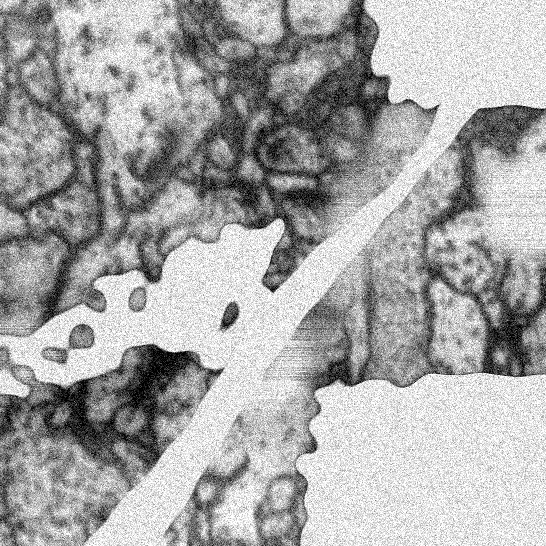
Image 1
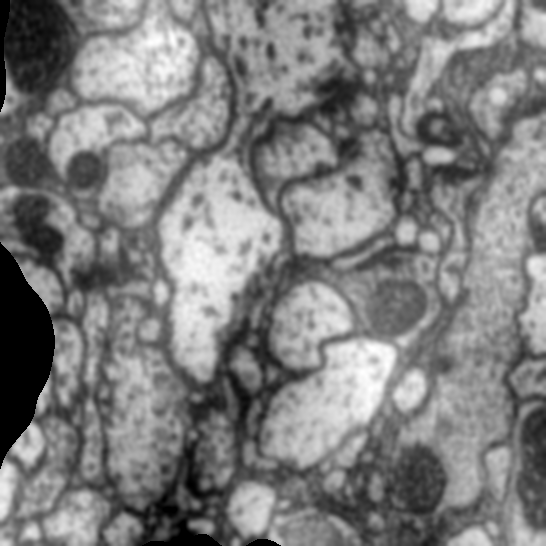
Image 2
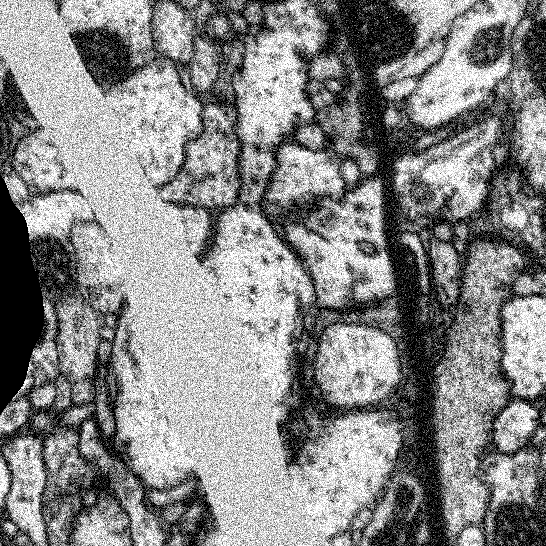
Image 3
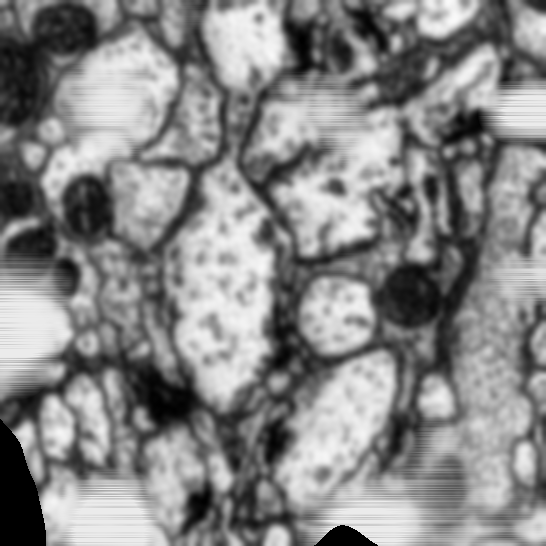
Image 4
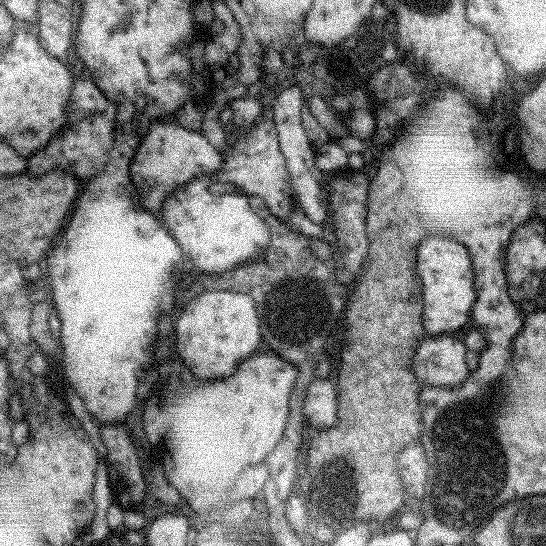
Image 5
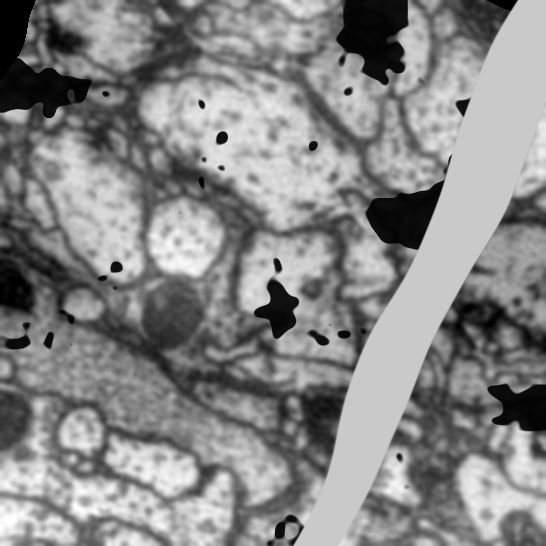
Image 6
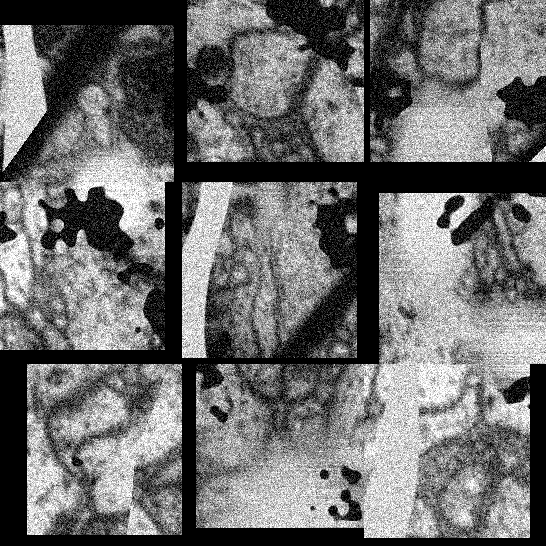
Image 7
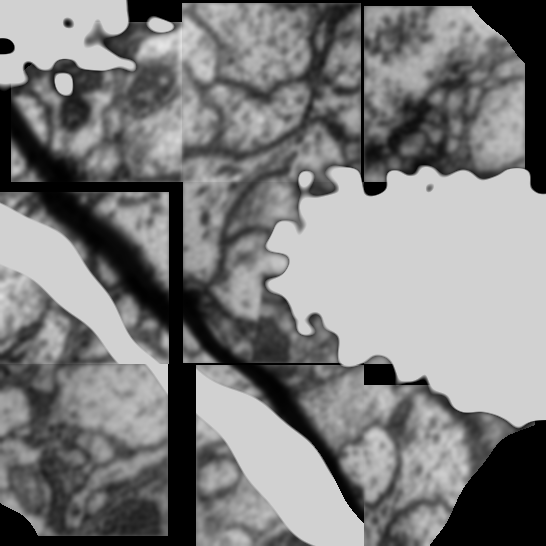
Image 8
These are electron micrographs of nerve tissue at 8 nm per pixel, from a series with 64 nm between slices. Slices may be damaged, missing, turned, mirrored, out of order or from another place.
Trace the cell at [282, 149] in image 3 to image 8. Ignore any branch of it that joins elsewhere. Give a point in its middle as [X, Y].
[307, 154]

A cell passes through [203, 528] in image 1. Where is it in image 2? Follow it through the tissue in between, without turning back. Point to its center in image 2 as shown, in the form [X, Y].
[255, 410]

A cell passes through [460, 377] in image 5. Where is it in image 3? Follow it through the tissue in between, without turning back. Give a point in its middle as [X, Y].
[514, 425]

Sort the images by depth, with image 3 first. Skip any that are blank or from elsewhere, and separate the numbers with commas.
3, 4, 6, 5, 8, 2, 7, 1

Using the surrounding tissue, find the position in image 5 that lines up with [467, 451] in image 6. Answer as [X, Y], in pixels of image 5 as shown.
[304, 45]

